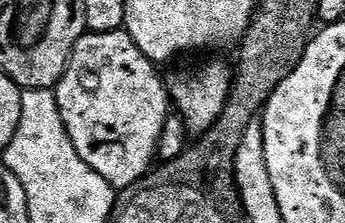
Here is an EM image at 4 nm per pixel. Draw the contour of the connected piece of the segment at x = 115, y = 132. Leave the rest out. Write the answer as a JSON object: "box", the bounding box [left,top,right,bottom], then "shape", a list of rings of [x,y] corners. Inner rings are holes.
{"box":[54,30,170,192],"shape":[[[124,30],[105,34],[86,32],[78,44],[74,44],[66,72],[54,87],[58,121],[64,125],[63,133],[74,144],[74,152],[78,152],[78,156],[82,156],[82,160],[86,160],[86,164],[117,192],[148,174],[158,158],[160,137],[170,117],[170,95],[165,79],[160,79],[156,70],[159,70],[157,63],[151,62]]]}

